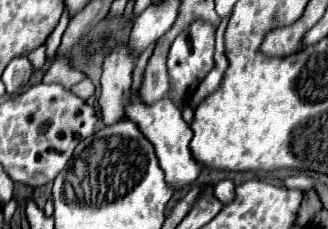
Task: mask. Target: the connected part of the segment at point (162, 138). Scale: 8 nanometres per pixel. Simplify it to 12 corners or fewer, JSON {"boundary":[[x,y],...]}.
{"boundary":[[144,50],[134,68],[126,118],[154,144],[166,182],[182,190],[202,166],[190,152],[192,130],[174,102],[138,98]]}

